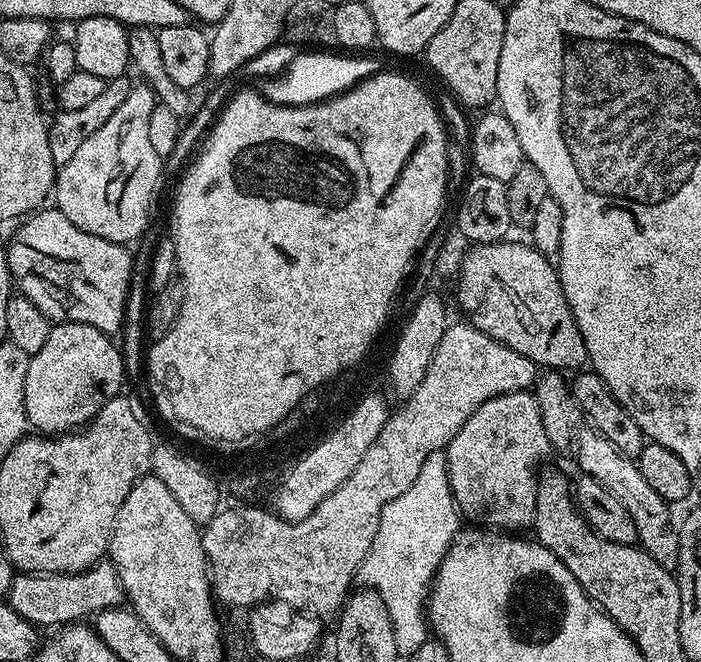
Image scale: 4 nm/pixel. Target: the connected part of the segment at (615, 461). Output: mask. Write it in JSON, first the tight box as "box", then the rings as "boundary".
{"box":[534,370,680,570],"boundary":[[[548,370],[537,379],[534,395],[538,410],[542,414],[542,426],[548,435],[549,445],[564,456],[569,456],[581,469],[583,475],[594,478],[606,489],[634,518],[639,539],[645,552],[650,553],[661,566],[672,570],[680,563],[680,538],[675,531],[668,529],[670,505],[658,494],[654,494],[650,482],[642,478],[639,463],[631,456],[624,456],[592,424],[588,413],[580,407],[573,389],[563,380],[561,373]]]}

